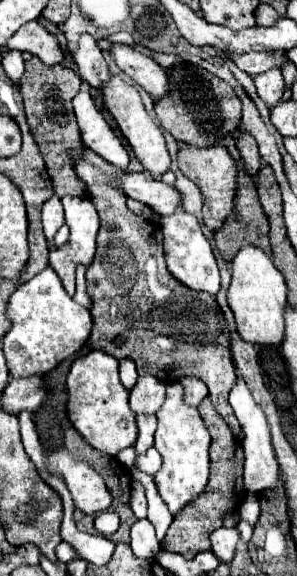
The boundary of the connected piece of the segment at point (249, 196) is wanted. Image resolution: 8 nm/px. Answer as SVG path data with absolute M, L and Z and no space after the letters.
M238 170L238 190L236 190L236 198L234 198L234 214L222 224L222 228L218 228L214 232L214 240L216 240L216 248L220 250L220 254L224 256L226 262L230 262L234 258L234 254L244 246L244 244L254 244L258 248L262 248L268 256L270 256L270 242L268 242L268 220L260 208L260 200L258 200L258 192L256 192L256 182L254 178L246 172L246 170Z

